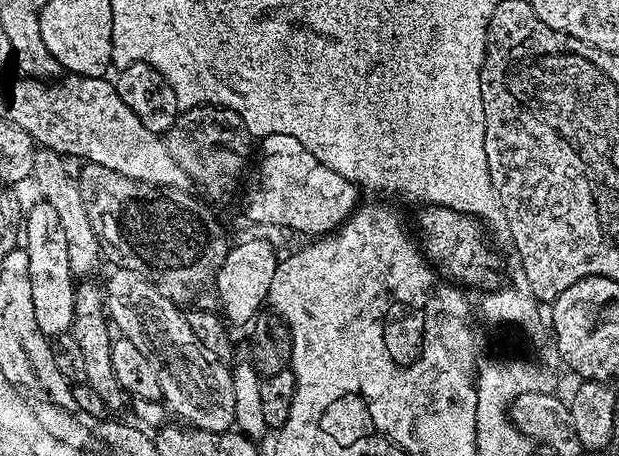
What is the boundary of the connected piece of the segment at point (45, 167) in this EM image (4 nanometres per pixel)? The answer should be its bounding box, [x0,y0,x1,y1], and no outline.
[32,148,102,279]

